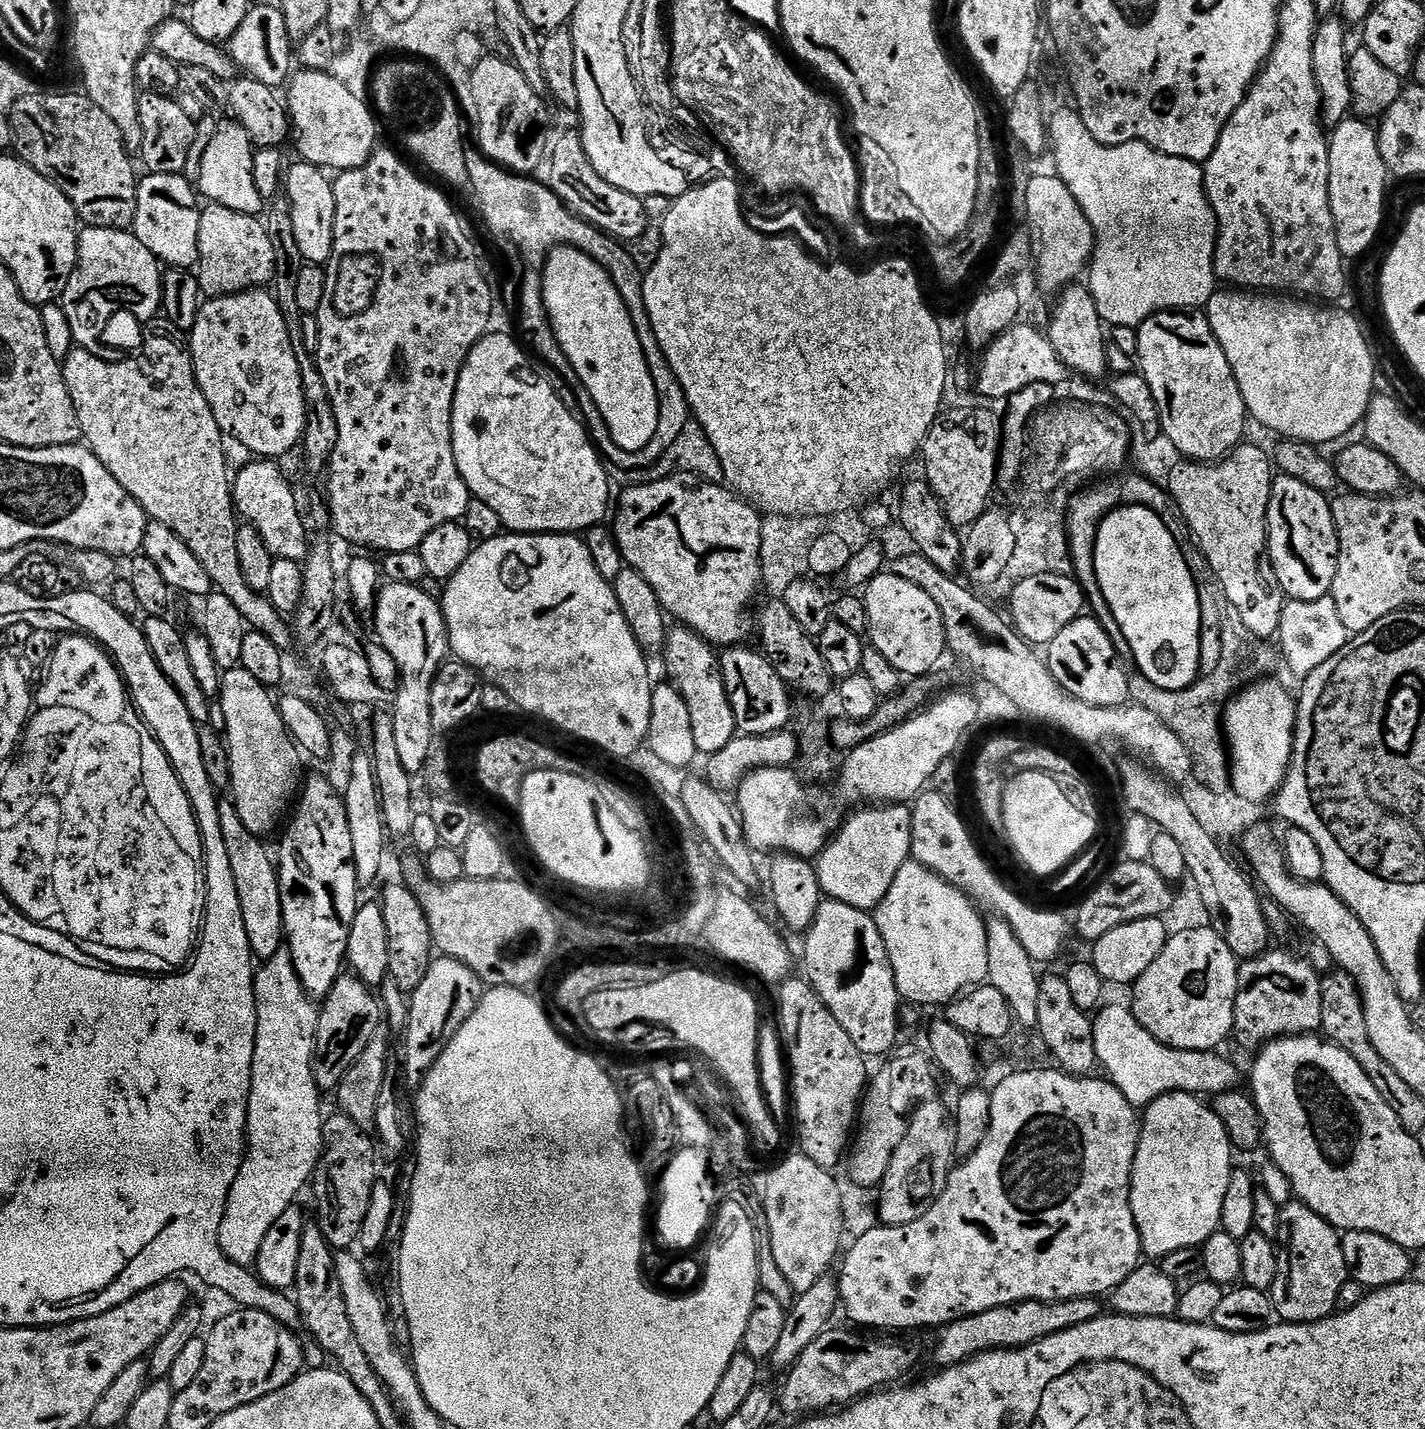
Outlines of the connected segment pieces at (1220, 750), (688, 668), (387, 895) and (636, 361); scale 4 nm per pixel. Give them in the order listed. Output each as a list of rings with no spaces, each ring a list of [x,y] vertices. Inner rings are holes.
[[[1229,600],[1221,601],[1221,661],[1212,674],[1200,676],[1186,690],[1164,690],[1144,675],[1134,672],[1128,678],[1129,699],[1150,714],[1155,714],[1181,739],[1191,754],[1192,778],[1218,797],[1224,797],[1231,790],[1231,765],[1223,735],[1222,705],[1243,687],[1260,679],[1275,676],[1287,689],[1293,689],[1297,676],[1290,672],[1283,652],[1273,643],[1264,641],[1247,629],[1239,611]]]
[[[672,626],[664,639],[662,655],[664,668],[668,671],[667,679],[680,692],[690,714],[688,734],[691,747],[695,751],[697,748],[704,758],[718,754],[722,746],[738,735],[738,729],[734,710],[730,710],[730,698],[726,694],[726,682],[722,678],[717,649],[689,628]]]
[[[403,882],[388,884],[384,893],[378,897],[382,916],[386,918],[386,934],[390,938],[390,966],[388,975],[398,984],[405,994],[411,994],[426,978],[434,959],[434,945],[430,934],[430,922],[426,922],[426,910],[418,902],[416,893],[408,889]]]
[[[567,246],[554,248],[544,263],[542,291],[559,351],[566,354],[573,377],[580,380],[586,390],[590,390],[590,398],[594,398],[597,413],[608,408],[608,404],[620,404],[620,424],[606,425],[607,439],[611,441],[616,432],[620,432],[620,436],[649,436],[652,440],[658,430],[658,404],[648,404],[646,398],[650,370],[647,368],[640,372],[640,359],[644,356],[626,356],[626,346],[614,346],[614,326],[610,326],[610,314],[624,314],[626,302],[622,302],[622,294],[618,294],[608,271],[582,250]]]

